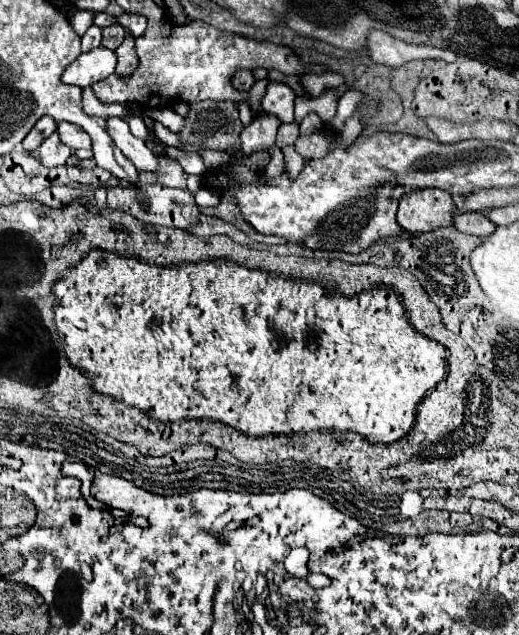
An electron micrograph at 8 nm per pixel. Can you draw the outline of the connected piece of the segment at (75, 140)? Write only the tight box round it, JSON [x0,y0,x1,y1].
[57,122,93,150]

